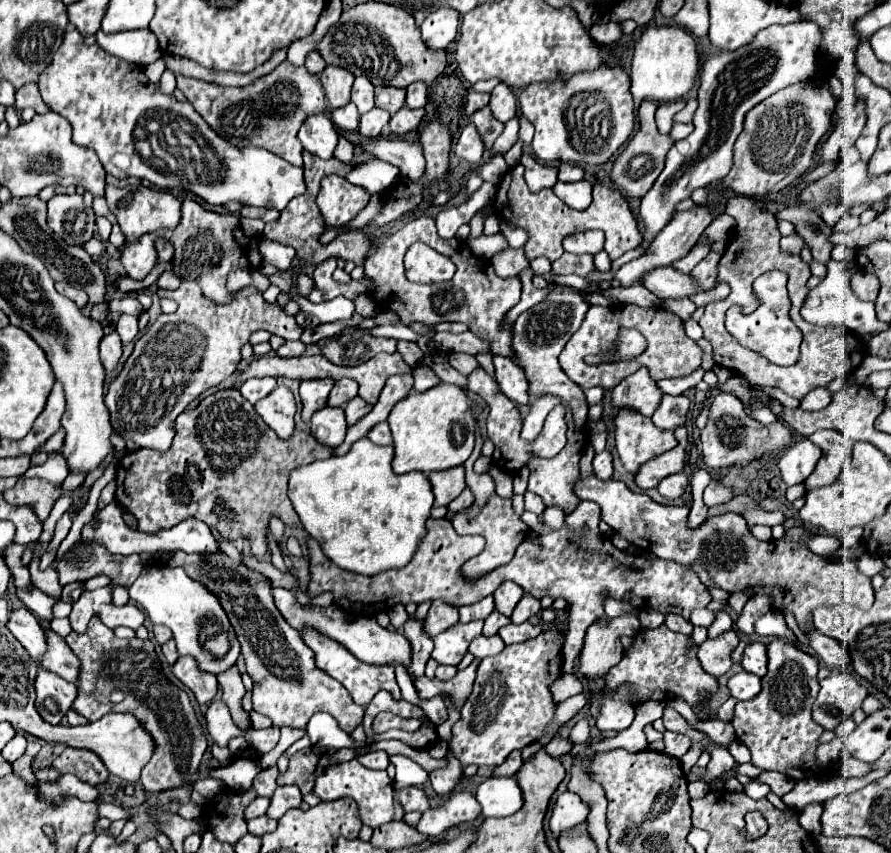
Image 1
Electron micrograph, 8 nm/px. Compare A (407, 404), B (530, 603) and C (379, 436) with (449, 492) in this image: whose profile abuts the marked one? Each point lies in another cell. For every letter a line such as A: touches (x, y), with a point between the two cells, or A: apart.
A: touches (445, 468)
B: apart
C: apart

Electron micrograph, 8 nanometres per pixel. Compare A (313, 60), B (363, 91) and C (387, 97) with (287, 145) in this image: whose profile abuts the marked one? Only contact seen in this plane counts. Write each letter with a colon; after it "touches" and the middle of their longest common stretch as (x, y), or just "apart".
A: touches (310, 72)
B: apart
C: apart

